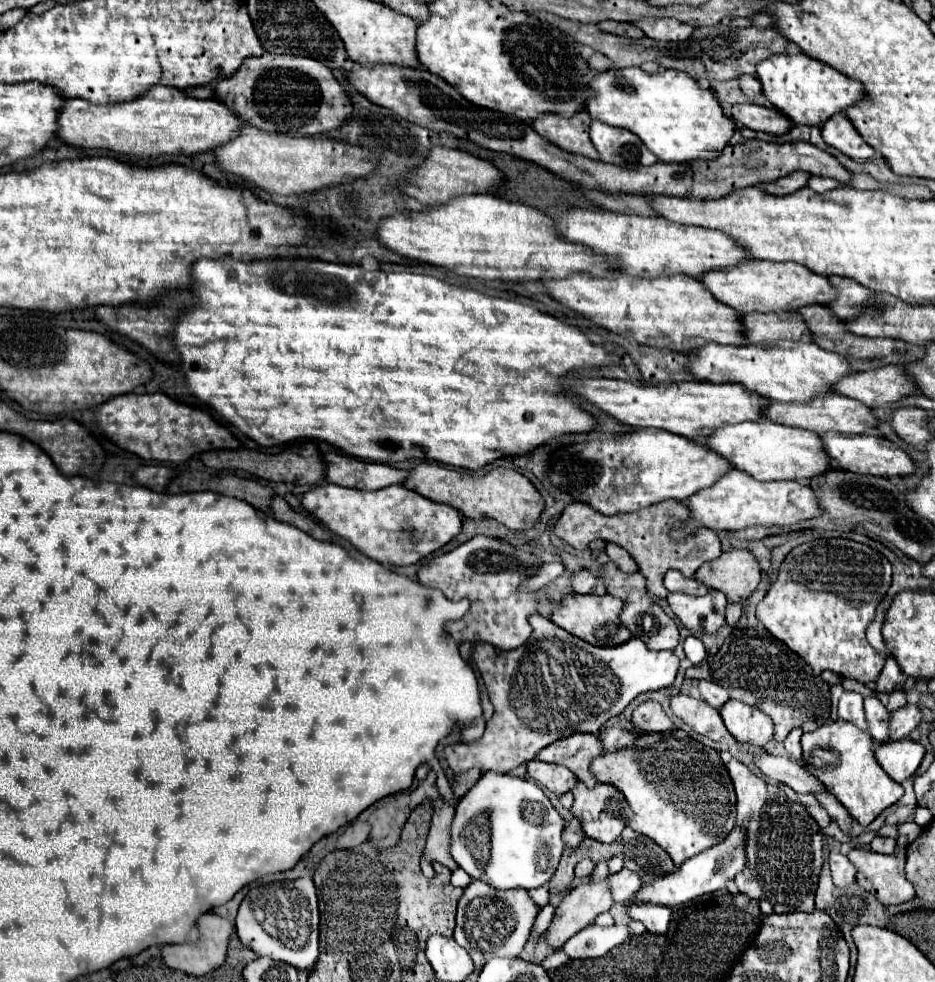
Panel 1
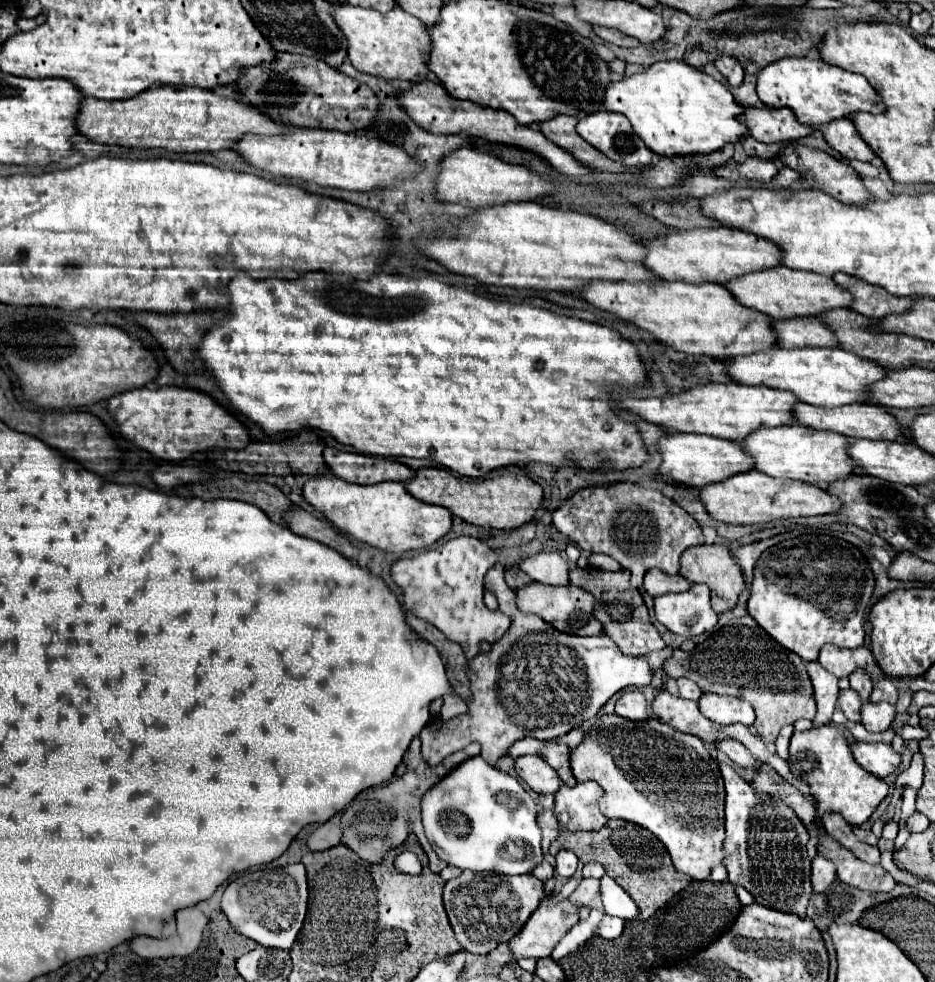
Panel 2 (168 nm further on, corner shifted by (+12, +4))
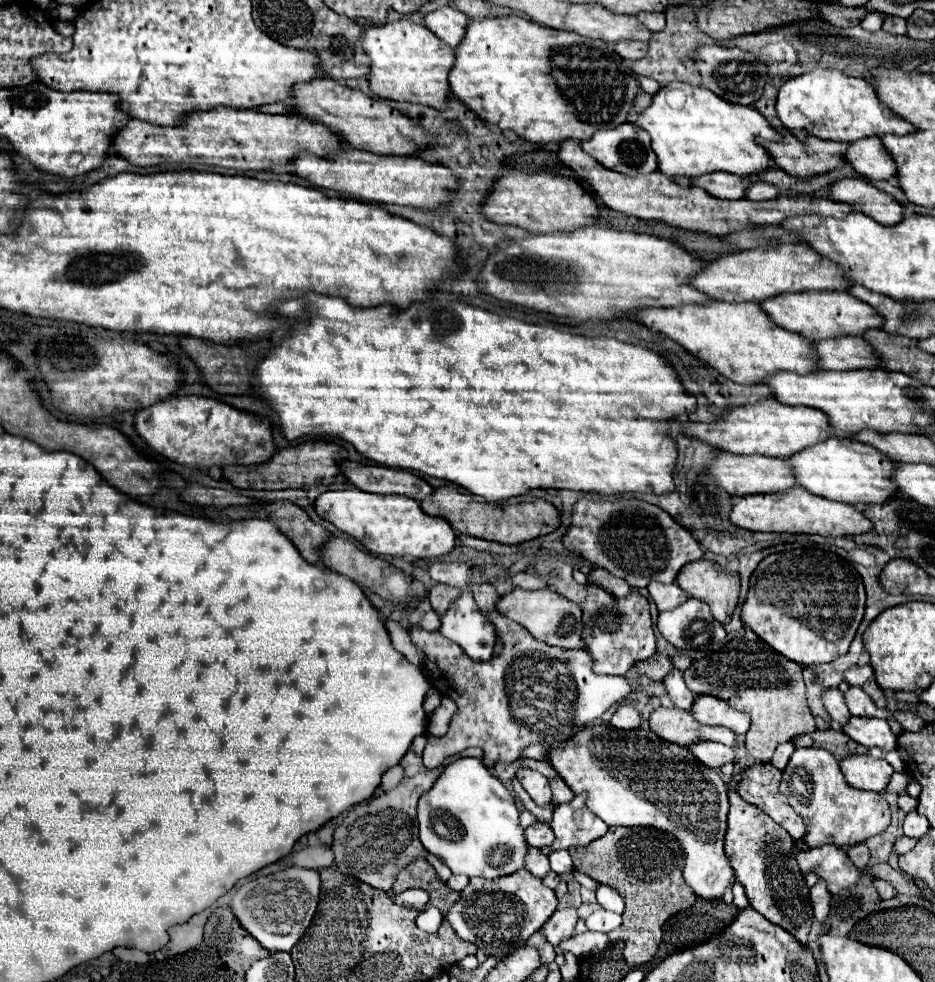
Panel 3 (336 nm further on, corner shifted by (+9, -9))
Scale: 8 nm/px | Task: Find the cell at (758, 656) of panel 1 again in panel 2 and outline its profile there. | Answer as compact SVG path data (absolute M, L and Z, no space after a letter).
M750 615L730 619L710 639L696 645L692 653L674 649L670 661L664 663L664 671L672 679L686 677L694 681L706 693L734 695L746 699L754 711L754 727L764 741L776 741L778 731L784 725L792 725L796 719L814 719L816 701L812 681L806 673L804 661L776 643Z

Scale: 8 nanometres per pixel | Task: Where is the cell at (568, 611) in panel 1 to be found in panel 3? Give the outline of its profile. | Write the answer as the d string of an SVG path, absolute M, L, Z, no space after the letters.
M513 588L505 596L501 596L497 610L503 616L509 616L517 624L521 624L531 636L535 636L537 640L543 640L545 644L561 646L561 648L583 648L581 608L575 602L563 598L561 594L557 594L549 588L539 588L539 590Z

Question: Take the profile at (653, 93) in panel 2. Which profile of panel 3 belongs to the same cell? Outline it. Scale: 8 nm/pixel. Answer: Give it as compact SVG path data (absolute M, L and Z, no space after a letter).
M671 82L665 88L661 88L657 96L653 98L653 104L643 114L637 116L635 124L639 128L645 128L651 134L651 146L657 154L659 170L665 172L665 176L673 176L673 178L677 176L695 178L695 176L711 174L711 172L729 172L741 178L749 178L771 166L769 152L763 152L763 146L759 146L755 138L763 136L763 138L781 140L781 134L765 120L765 116L759 110L751 106L731 104L727 100L721 100L707 88L699 88L699 86L683 84L683 82Z

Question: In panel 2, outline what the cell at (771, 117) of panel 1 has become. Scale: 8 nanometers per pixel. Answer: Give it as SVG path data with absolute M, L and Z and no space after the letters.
M744 107L744 113L738 115L742 123L746 123L748 133L762 143L776 143L776 141L790 141L810 135L814 129L796 121L794 113L786 107L770 109L770 107Z

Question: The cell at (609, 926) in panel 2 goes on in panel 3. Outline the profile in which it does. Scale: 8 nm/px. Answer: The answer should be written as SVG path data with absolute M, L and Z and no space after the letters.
M585 932L585 934L577 934L561 942L559 948L575 956L599 954L599 952L605 952L605 948L609 948L609 938L607 934L601 934L601 932Z

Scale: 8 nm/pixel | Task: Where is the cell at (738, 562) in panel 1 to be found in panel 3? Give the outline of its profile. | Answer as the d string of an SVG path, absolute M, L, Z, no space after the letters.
M697 560L687 564L677 574L677 584L697 600L709 604L717 622L727 624L739 600L739 576L727 572L711 560Z

